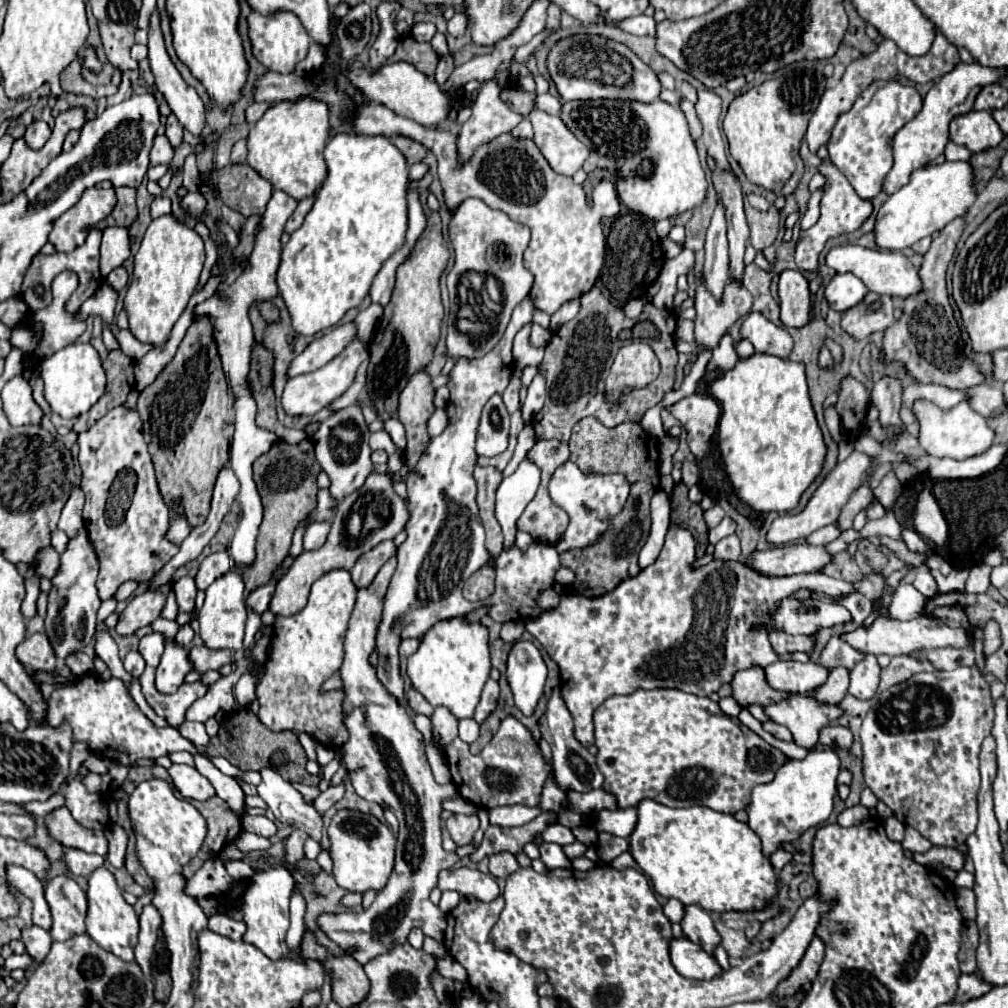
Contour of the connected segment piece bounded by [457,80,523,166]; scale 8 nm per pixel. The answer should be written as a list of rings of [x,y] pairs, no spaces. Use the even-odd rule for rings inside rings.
[[[491,80],[483,82],[475,102],[471,118],[461,126],[457,136],[457,164],[469,164],[473,152],[491,142],[493,138],[511,132],[523,116],[509,110],[509,106],[499,98],[499,86]]]

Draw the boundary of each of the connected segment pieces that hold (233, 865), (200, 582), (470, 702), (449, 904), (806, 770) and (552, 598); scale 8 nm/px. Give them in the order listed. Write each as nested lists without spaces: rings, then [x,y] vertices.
[[[231,860],[231,862],[227,862],[225,864],[225,868],[227,868],[227,872],[233,876],[233,878],[247,878],[247,876],[251,876],[255,870],[251,868],[251,864],[249,862],[243,862],[243,860]]]
[[[225,552],[209,554],[209,556],[201,562],[199,572],[197,572],[197,576],[195,576],[197,588],[199,588],[199,590],[207,590],[207,586],[211,586],[219,576],[227,574],[231,568],[233,568],[233,562],[231,562],[231,558],[229,558]]]
[[[463,616],[435,622],[423,634],[417,652],[411,654],[407,662],[407,676],[413,686],[433,706],[447,706],[457,718],[473,716],[489,670],[489,630],[481,622],[467,622]]]
[[[445,890],[445,892],[441,892],[441,902],[439,902],[439,908],[443,910],[443,912],[451,912],[457,904],[459,904],[459,894],[457,892],[451,892],[451,890]]]
[[[811,750],[805,760],[789,760],[785,766],[781,766],[773,782],[755,786],[751,804],[747,806],[747,814],[749,814],[749,822],[747,824],[761,838],[763,854],[767,858],[775,850],[779,850],[785,842],[797,840],[807,828],[819,826],[821,822],[825,822],[829,818],[829,814],[833,810],[833,796],[837,794],[837,782],[835,782],[837,774],[839,774],[839,756],[835,754],[835,750],[821,750],[821,752]]]
[[[549,588],[543,592],[543,598],[539,598],[539,602],[543,602],[545,610],[553,610],[559,606],[559,594],[555,594],[555,590]]]

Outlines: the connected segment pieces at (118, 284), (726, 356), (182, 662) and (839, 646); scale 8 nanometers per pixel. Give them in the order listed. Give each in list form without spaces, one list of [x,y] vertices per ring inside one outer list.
[[[119,266],[119,268],[111,270],[111,272],[109,272],[109,276],[105,278],[105,282],[107,282],[107,284],[111,284],[115,290],[121,290],[121,288],[127,284],[127,270],[125,270],[123,266]]]
[[[725,334],[725,336],[721,338],[721,342],[717,344],[717,348],[713,350],[713,356],[711,356],[709,364],[707,364],[707,372],[717,370],[717,368],[727,370],[727,368],[731,368],[731,366],[737,362],[737,358],[739,358],[739,356],[735,354],[733,338],[731,338],[729,334]]]
[[[173,640],[165,642],[165,652],[155,674],[157,690],[163,694],[173,694],[183,684],[183,678],[189,670],[193,670],[193,666],[187,658],[187,648],[177,646]]]
[[[835,634],[827,646],[821,650],[819,654],[819,660],[817,664],[821,664],[823,668],[835,668],[835,666],[843,666],[847,670],[853,670],[853,666],[857,662],[861,662],[865,658],[864,654],[861,654],[859,650],[847,646],[847,642],[843,642],[839,638],[839,634]]]

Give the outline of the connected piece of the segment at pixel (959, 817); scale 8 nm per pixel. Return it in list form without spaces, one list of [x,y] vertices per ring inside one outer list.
[[[955,668],[949,672],[923,672],[907,682],[901,682],[879,696],[879,702],[869,710],[861,724],[863,742],[863,776],[873,794],[885,802],[897,820],[919,830],[923,838],[939,846],[965,844],[967,836],[977,826],[977,792],[979,776],[979,748],[993,728],[993,700],[989,684],[979,668]]]

